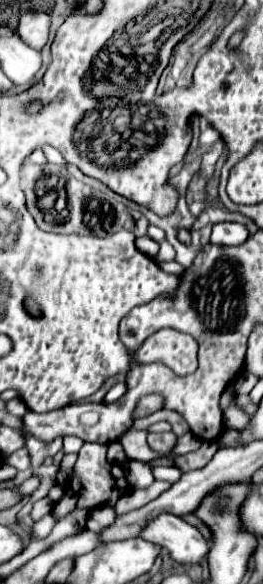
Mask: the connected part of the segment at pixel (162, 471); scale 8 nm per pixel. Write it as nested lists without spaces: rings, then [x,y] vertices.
[[[158,464],[152,468],[152,474],[156,480],[164,480],[164,482],[174,482],[178,480],[178,476],[182,476],[182,472],[172,464]]]

